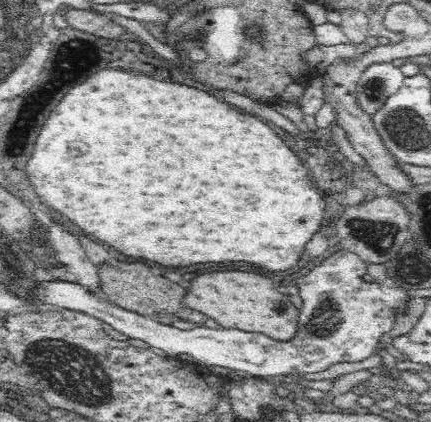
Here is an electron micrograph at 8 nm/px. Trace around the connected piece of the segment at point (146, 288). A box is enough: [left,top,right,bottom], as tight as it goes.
[97,263,222,330]

